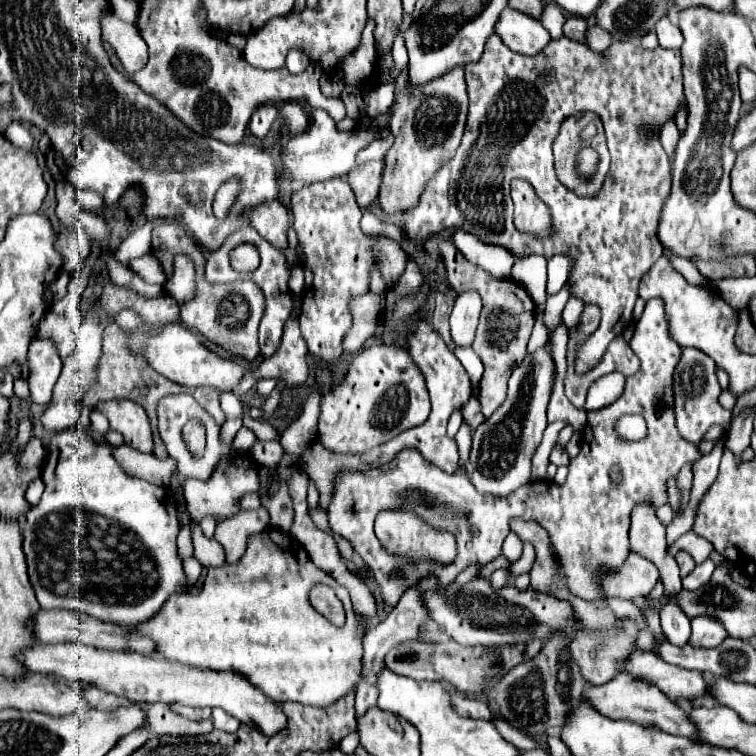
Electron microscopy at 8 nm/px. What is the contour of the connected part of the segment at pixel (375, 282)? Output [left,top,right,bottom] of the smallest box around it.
[370,265,386,294]

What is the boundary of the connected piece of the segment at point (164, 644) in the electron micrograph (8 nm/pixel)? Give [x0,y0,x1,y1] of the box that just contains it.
[129,530,361,706]

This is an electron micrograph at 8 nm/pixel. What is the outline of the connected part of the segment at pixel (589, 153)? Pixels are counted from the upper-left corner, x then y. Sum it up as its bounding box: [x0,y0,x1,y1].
[577,148,597,176]

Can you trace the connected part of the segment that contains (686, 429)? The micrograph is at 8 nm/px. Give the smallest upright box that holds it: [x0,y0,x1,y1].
[673,348,733,440]

